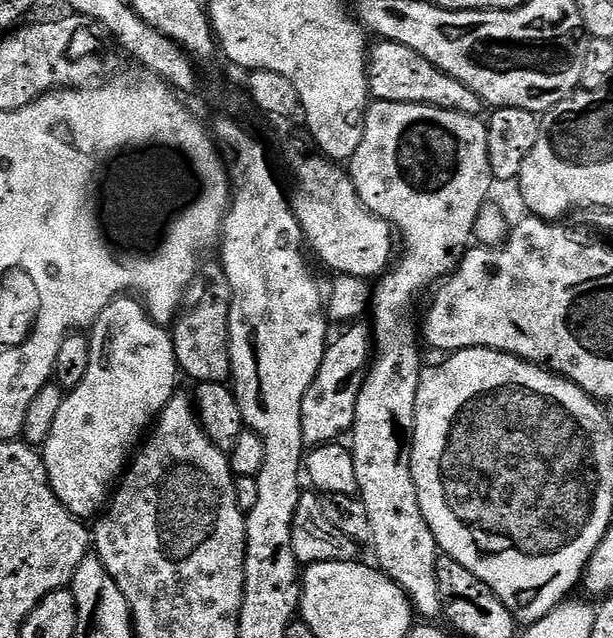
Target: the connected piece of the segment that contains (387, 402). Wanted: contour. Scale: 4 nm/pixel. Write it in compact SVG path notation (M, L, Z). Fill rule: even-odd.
M375 101L367 108L367 116L365 117L365 129L361 137L361 145L357 145L357 153L353 153L353 157L349 160L349 174L353 185L357 189L357 197L361 197L361 201L367 206L371 212L377 217L381 217L386 223L391 224L392 228L397 232L398 238L401 240L401 247L407 252L403 256L400 254L394 260L393 266L384 271L381 278L374 284L373 294L369 299L369 315L375 318L373 322L373 347L374 355L373 362L370 364L367 378L363 381L363 388L357 399L357 409L355 410L355 424L351 426L349 432L349 450L353 457L353 469L357 469L357 485L359 490L357 498L365 505L365 510L369 513L369 525L371 526L371 542L370 546L375 547L375 559L379 570L385 572L401 590L407 594L407 599L411 602L412 608L416 612L419 611L424 615L424 620L435 621L443 615L443 606L441 605L441 593L437 593L437 569L439 568L439 561L441 552L437 541L433 537L433 533L429 529L429 525L425 521L425 517L421 513L421 505L417 497L417 489L413 481L413 473L411 472L411 435L415 431L415 406L417 405L417 393L419 392L419 380L425 374L425 366L423 367L423 355L419 352L419 343L421 347L421 331L417 326L417 319L415 323L415 302L426 296L440 281L447 278L458 269L459 263L462 261L464 255L467 254L469 248L473 243L473 236L475 233L475 222L478 215L481 213L483 207L488 202L487 194L491 191L493 180L491 178L491 170L489 169L489 141L487 140L487 125L482 118L474 115L466 115L465 113L457 113L449 109L441 109L440 107L430 107L424 103L394 103L393 101Z

